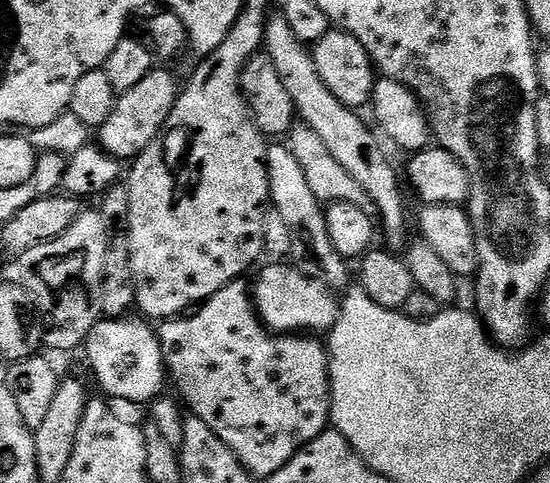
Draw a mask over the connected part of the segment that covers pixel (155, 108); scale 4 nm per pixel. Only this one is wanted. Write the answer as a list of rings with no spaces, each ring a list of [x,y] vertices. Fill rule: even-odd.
[[[153,66],[150,74],[138,82],[138,86],[117,95],[114,114],[110,114],[110,118],[106,118],[106,122],[98,129],[99,147],[108,155],[115,156],[121,162],[135,161],[168,127],[168,119],[176,108],[182,84],[181,81],[176,81],[174,73],[167,72],[164,68],[167,67]]]

